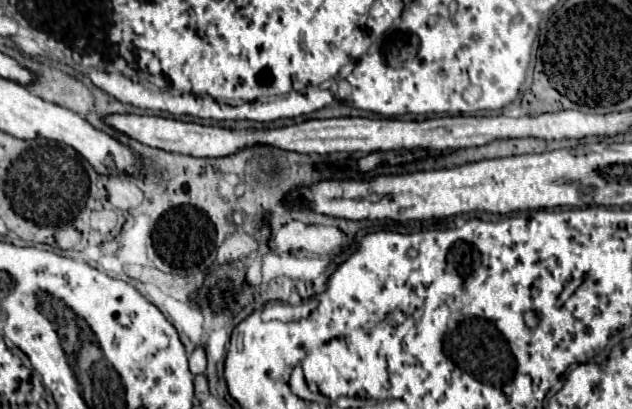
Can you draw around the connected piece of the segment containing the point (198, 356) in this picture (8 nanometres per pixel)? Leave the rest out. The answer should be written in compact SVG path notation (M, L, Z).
M194 349L188 359L190 371L194 376L205 372L207 360L204 349Z

